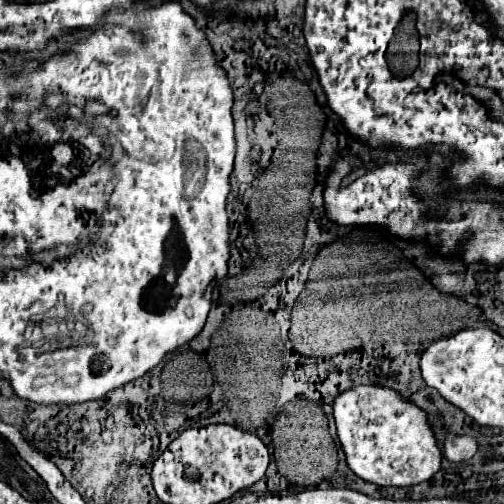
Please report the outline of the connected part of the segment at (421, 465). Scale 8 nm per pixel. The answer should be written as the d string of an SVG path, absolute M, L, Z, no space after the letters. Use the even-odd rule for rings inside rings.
M357 385L335 401L337 435L347 455L349 469L375 485L409 487L431 479L441 465L441 449L425 413L403 401L395 391L375 385Z

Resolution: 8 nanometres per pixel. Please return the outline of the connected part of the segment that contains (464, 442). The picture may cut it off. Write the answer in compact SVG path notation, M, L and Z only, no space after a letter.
M445 431L445 445L443 445L443 455L451 463L463 463L469 461L477 453L477 441L467 435L453 435Z

